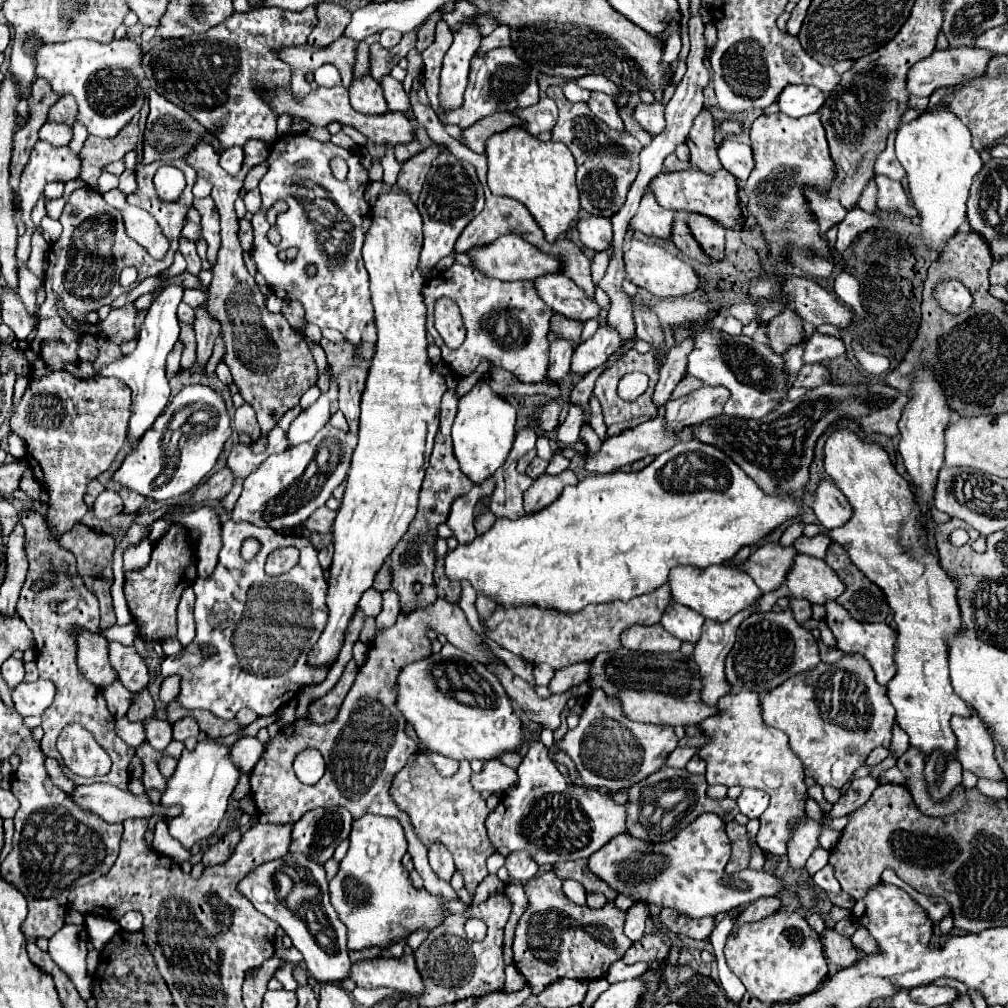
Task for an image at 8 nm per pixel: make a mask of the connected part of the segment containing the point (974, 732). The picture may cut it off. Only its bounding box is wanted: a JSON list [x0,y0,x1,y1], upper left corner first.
[952,716,1006,780]

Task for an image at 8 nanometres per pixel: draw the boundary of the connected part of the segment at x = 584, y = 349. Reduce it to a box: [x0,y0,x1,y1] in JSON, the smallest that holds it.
[572,322,626,376]

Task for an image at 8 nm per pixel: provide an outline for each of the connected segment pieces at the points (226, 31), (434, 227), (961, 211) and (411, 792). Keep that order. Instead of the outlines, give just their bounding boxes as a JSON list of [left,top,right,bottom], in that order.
[[144,6,316,148],[416,150,484,266],[896,106,982,254],[390,754,504,892]]

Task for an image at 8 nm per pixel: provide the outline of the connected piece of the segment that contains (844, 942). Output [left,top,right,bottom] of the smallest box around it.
[822,930,856,968]

